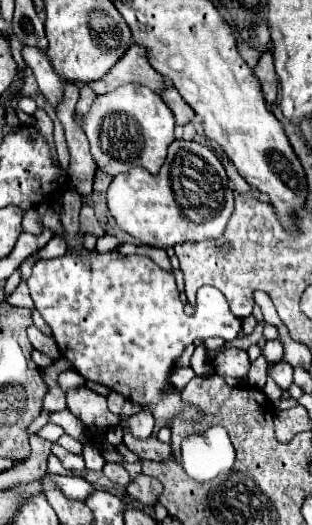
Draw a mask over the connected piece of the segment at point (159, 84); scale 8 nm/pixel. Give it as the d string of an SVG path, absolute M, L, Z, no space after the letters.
M139 44L129 46L129 50L123 54L121 60L117 60L117 64L113 66L113 70L109 70L109 74L105 74L105 78L97 80L97 82L89 82L87 86L91 86L93 92L97 94L107 94L113 92L115 88L123 86L123 84L141 84L147 86L155 92L161 92L163 88L169 86L169 82L165 82L165 78L161 78L161 74L157 74L157 70L153 70L145 58L145 48Z

